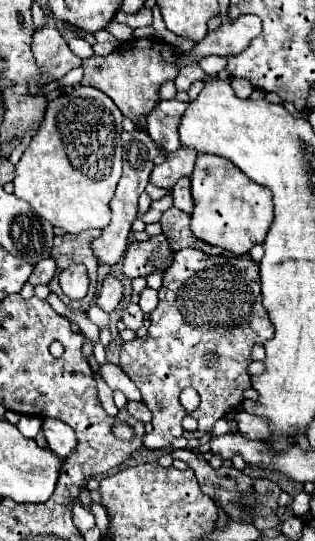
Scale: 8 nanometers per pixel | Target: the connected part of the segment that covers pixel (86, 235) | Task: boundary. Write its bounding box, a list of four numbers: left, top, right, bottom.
[48,231,100,311]

